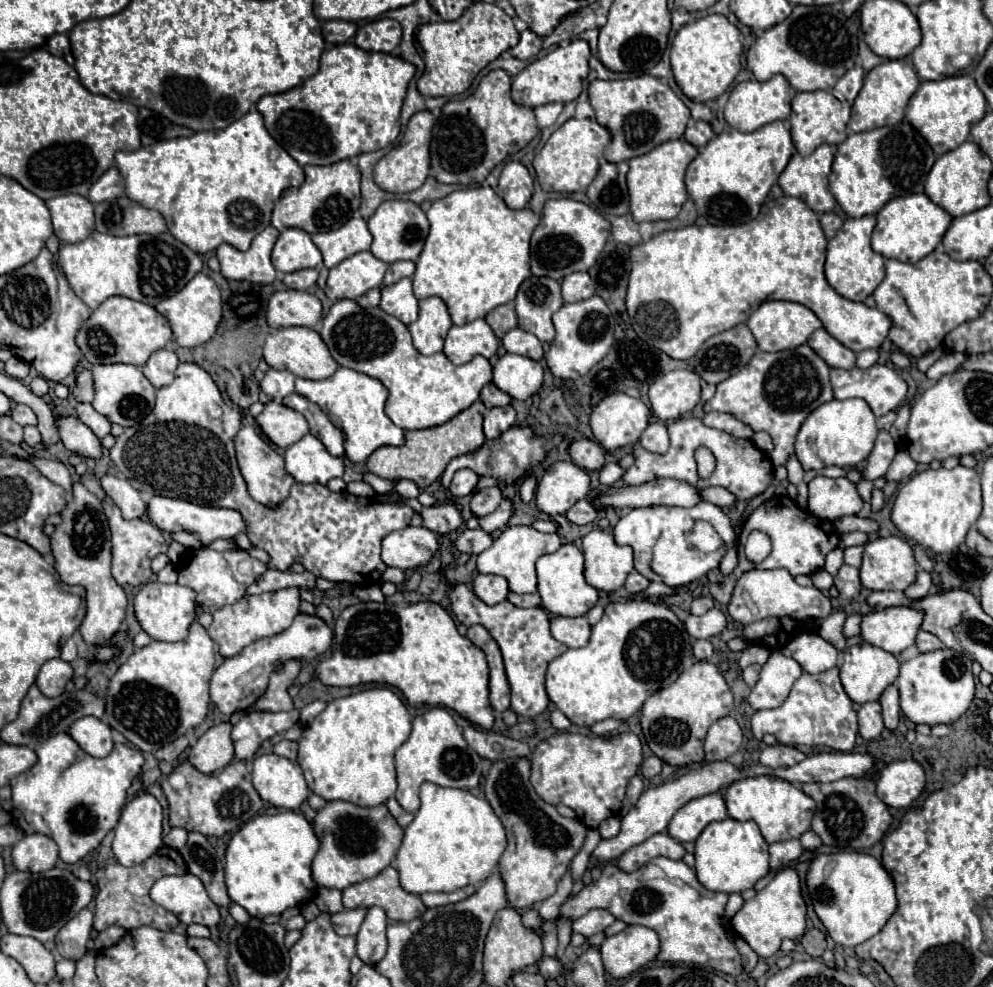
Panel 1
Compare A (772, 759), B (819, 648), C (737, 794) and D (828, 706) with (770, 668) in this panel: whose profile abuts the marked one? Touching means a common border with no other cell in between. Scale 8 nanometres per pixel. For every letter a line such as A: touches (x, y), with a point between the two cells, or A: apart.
A: apart
B: touches (793, 659)
C: apart
D: touches (784, 700)

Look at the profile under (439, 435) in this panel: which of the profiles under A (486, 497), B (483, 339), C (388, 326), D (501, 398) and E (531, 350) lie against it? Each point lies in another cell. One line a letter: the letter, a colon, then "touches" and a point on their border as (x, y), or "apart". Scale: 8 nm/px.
A: apart
B: apart
C: touches (445, 421)
D: touches (482, 403)
E: apart

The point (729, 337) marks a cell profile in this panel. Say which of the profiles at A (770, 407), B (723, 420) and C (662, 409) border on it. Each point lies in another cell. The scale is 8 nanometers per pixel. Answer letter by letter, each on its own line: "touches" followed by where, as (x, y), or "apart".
A: touches (738, 370)
B: apart
C: touches (697, 374)

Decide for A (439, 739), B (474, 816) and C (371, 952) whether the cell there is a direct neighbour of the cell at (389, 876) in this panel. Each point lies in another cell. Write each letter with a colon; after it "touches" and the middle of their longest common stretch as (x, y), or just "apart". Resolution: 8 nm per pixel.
A: apart
B: touches (400, 883)
C: touches (382, 909)

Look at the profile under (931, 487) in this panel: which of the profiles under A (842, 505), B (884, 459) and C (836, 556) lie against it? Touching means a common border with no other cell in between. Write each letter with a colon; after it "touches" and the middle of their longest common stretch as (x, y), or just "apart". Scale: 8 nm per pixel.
A: apart
B: apart
C: apart

